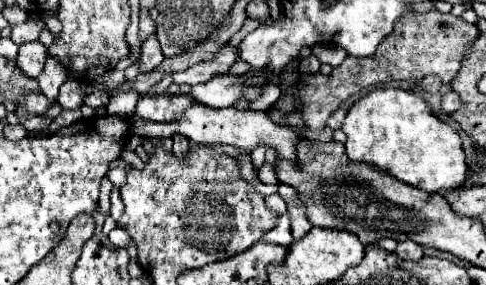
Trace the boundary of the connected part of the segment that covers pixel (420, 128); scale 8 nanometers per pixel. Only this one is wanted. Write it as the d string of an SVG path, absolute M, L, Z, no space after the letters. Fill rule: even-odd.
M378 88L358 100L346 114L346 154L352 162L366 162L396 180L426 192L446 192L466 182L466 160L458 132L440 122L426 102L410 90Z

